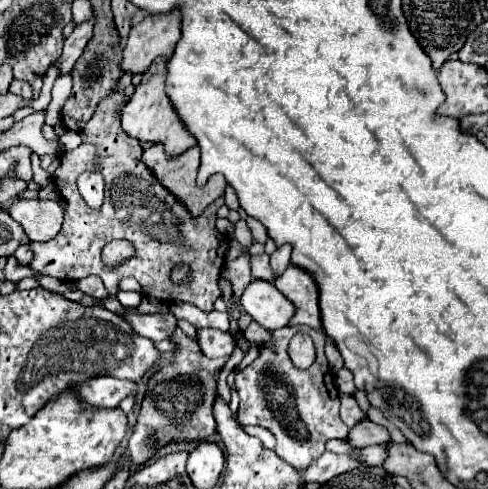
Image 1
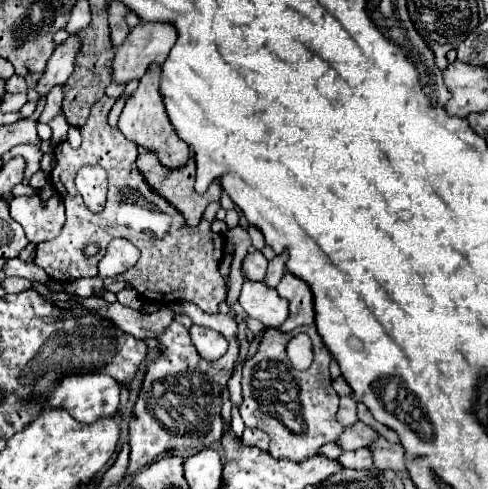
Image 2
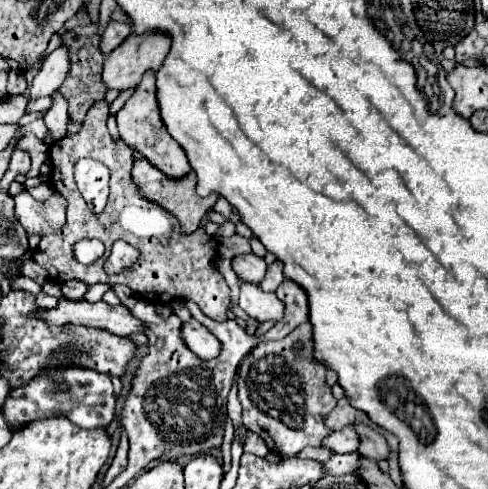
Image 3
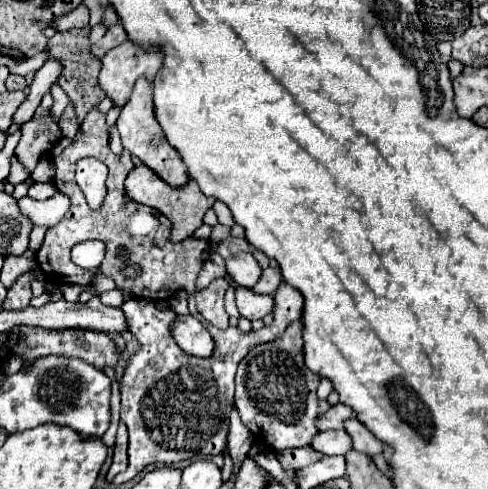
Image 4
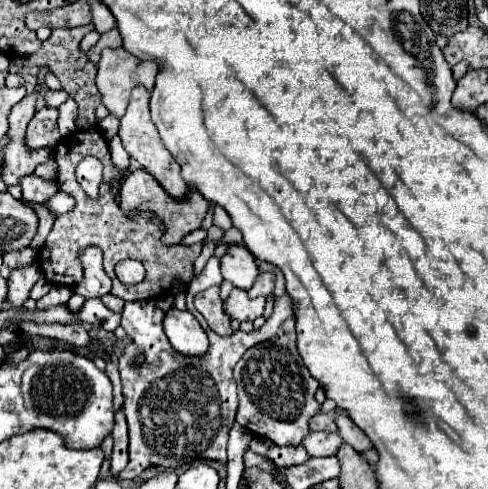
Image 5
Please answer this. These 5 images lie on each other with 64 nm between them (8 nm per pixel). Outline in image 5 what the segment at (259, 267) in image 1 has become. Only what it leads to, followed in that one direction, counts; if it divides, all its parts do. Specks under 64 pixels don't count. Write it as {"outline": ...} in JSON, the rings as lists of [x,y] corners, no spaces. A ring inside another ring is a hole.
{"outline":[[[230,246],[228,254],[220,260],[224,280],[230,280],[236,288],[250,290],[258,278],[258,266],[250,250],[244,246]]]}

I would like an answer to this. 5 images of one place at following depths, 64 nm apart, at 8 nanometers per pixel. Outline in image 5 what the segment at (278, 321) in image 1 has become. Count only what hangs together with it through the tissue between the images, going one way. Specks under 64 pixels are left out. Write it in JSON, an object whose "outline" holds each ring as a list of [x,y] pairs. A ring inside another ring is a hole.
{"outline":[[[232,288],[230,298],[226,302],[226,314],[238,322],[244,320],[256,320],[258,316],[262,316],[266,306],[266,298],[250,298],[246,290],[242,288]]]}

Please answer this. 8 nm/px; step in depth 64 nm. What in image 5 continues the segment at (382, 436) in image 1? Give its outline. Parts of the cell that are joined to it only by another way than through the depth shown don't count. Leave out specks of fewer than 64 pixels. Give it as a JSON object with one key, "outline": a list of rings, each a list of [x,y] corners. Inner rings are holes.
{"outline":[[[310,432],[302,444],[310,456],[334,456],[340,446],[344,446],[344,438],[338,432]]]}

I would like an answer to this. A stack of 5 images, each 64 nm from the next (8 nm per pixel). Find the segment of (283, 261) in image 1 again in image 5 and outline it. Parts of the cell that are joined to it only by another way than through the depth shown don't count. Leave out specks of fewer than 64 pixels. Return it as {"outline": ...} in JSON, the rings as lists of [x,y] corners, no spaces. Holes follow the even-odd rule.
{"outline":[[[262,272],[262,274],[258,274],[254,286],[248,290],[248,296],[250,298],[270,296],[272,292],[274,292],[274,274],[272,272]]]}

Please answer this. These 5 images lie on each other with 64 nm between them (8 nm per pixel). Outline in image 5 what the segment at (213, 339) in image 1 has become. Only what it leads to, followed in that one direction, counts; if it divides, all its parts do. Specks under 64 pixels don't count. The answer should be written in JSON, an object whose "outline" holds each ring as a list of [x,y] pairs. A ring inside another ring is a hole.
{"outline":[[[172,306],[164,318],[164,332],[170,344],[184,356],[202,356],[208,352],[208,336],[190,312],[180,312]]]}

